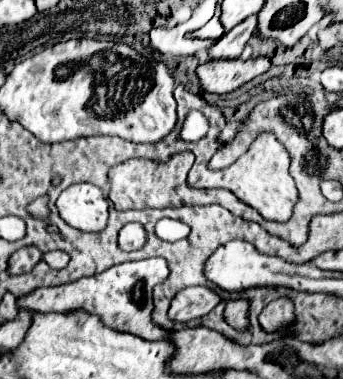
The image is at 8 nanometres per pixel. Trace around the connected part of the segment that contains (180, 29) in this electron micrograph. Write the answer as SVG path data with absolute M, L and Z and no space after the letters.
M178 24L174 28L154 28L150 30L150 46L162 54L172 54L172 56L192 56L198 50L212 46L212 42L184 38L184 34L186 34L184 24Z

